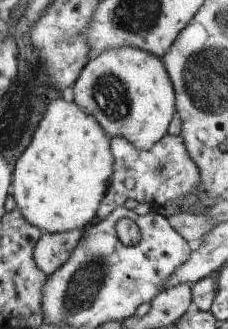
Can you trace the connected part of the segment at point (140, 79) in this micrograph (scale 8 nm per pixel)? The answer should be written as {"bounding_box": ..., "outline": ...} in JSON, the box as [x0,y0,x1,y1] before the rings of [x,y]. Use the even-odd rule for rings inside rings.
{"bounding_box":[73,46,177,150],"outline":[[[135,46],[111,48],[92,56],[73,86],[74,101],[95,117],[107,136],[126,138],[137,150],[149,150],[168,133],[177,95],[159,56]]]}

